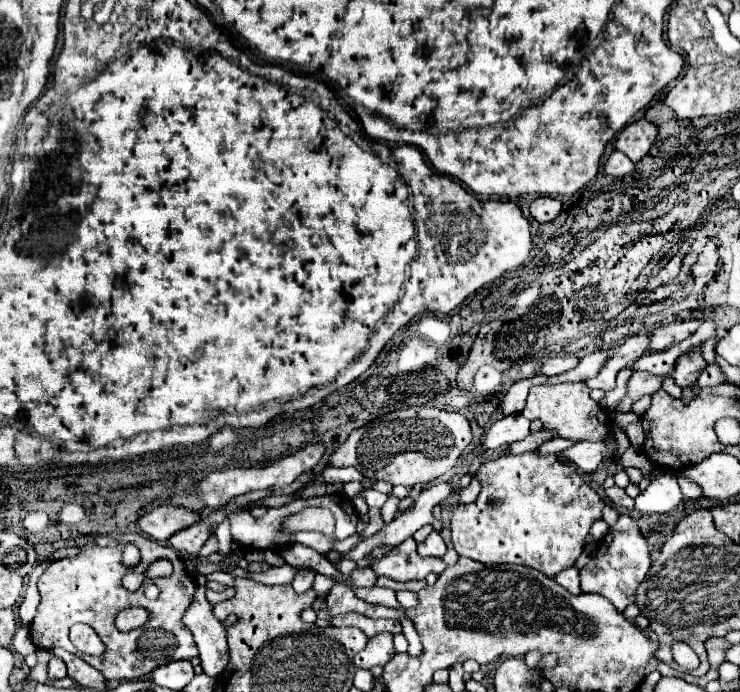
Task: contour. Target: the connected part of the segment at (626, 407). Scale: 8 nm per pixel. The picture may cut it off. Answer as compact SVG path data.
M632 372L628 384L626 384L626 396L618 402L616 412L630 412L632 404L640 400L644 394L654 394L660 390L660 378L652 376L648 372Z

